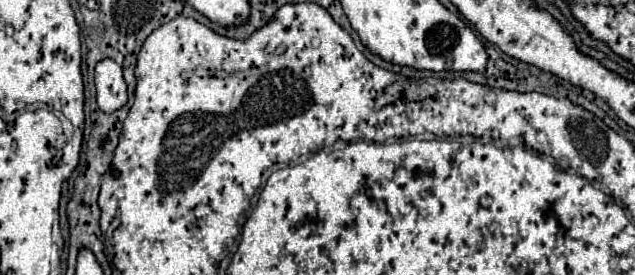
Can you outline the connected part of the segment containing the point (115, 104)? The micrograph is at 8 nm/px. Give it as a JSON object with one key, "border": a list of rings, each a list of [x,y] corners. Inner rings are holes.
{"border":[[[104,59],[96,65],[96,101],[104,113],[118,111],[126,103],[126,81],[122,67],[112,59]]]}

